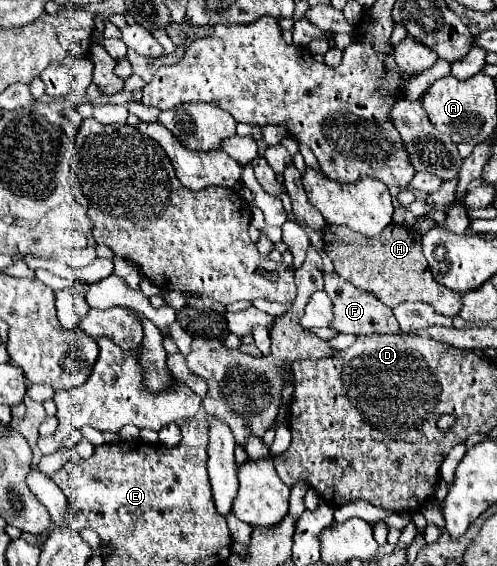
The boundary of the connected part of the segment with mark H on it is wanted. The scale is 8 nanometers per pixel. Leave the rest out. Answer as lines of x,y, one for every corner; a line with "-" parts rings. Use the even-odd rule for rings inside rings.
390,223
378,237
366,237
346,227
326,225
324,253
332,259
334,269
340,277
358,285
360,289
366,289
368,293
376,293
376,297
388,307
396,307
404,301
424,301
432,305
438,313
454,317
462,305
462,295
438,285
428,271
422,253
420,233
416,229
406,229
402,225

